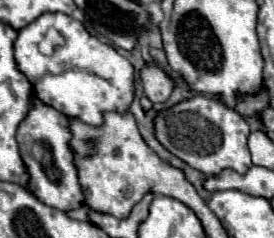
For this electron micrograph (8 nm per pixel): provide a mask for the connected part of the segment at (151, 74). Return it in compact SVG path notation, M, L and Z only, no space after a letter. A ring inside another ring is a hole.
M146 64L140 70L140 76L144 82L144 96L152 104L168 100L172 88L174 88L174 82L170 80L170 76L164 70L160 70L156 64Z

